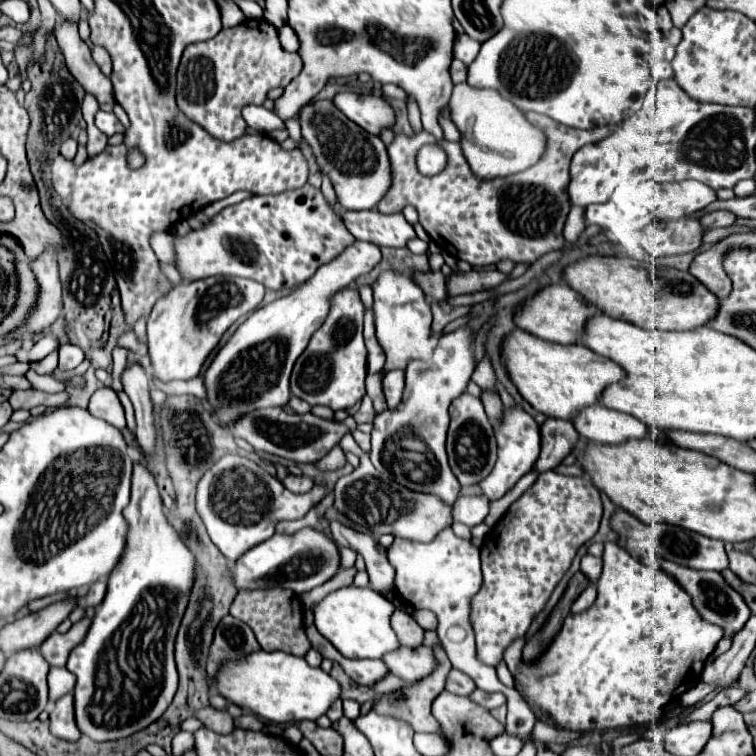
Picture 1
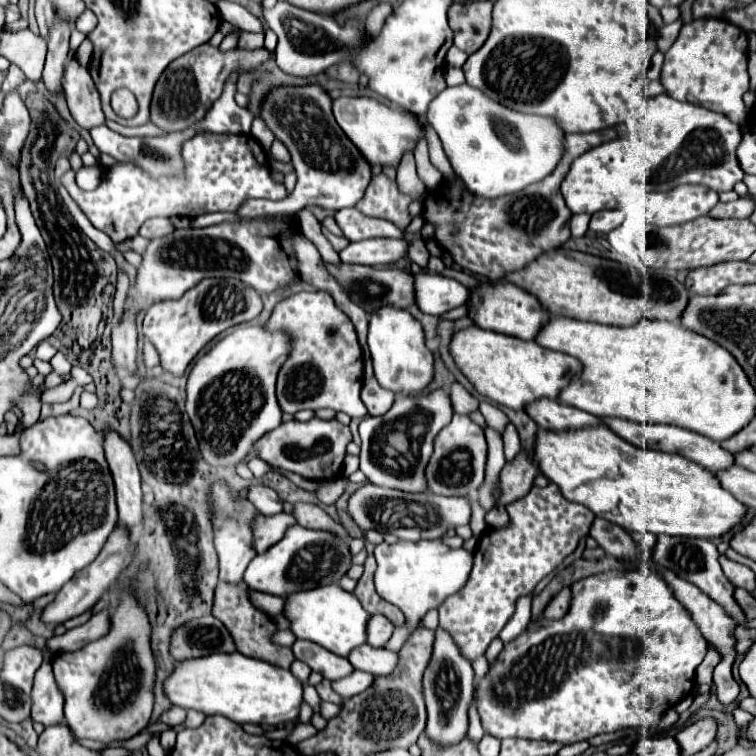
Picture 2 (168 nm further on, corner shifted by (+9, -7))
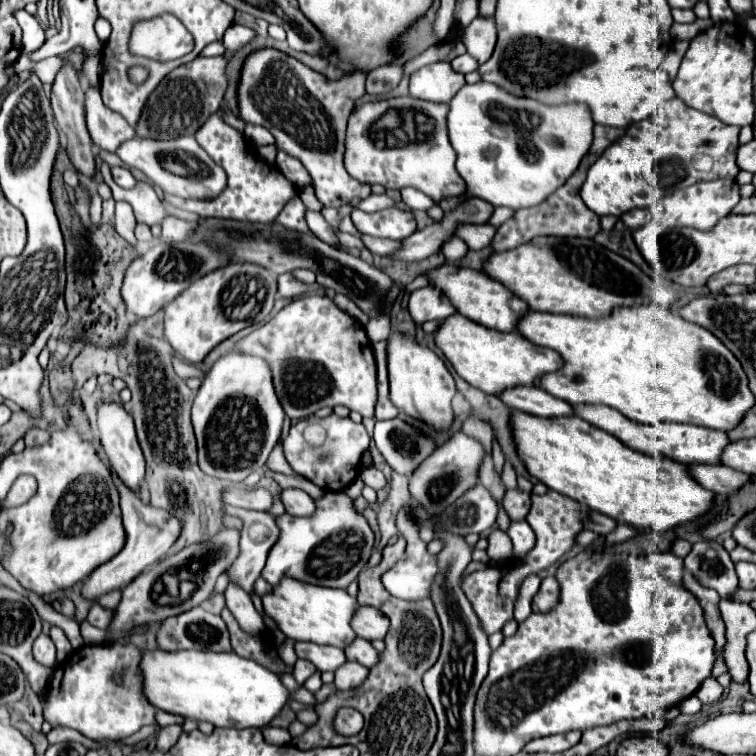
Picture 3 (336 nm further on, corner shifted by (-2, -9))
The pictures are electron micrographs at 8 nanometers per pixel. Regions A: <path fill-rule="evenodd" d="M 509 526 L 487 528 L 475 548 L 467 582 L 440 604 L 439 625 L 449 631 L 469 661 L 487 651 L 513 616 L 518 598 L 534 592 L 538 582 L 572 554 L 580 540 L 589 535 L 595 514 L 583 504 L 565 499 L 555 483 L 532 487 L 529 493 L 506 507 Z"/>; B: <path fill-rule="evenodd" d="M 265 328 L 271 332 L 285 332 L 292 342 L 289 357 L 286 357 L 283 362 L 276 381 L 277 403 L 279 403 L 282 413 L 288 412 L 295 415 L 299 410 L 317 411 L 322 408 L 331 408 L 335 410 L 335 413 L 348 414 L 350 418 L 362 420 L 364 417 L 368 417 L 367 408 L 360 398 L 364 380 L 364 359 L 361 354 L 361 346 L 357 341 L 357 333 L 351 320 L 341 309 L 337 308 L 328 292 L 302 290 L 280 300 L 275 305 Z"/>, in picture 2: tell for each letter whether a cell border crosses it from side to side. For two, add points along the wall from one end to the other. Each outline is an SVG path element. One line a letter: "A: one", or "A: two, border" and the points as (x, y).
A: one
B: one

